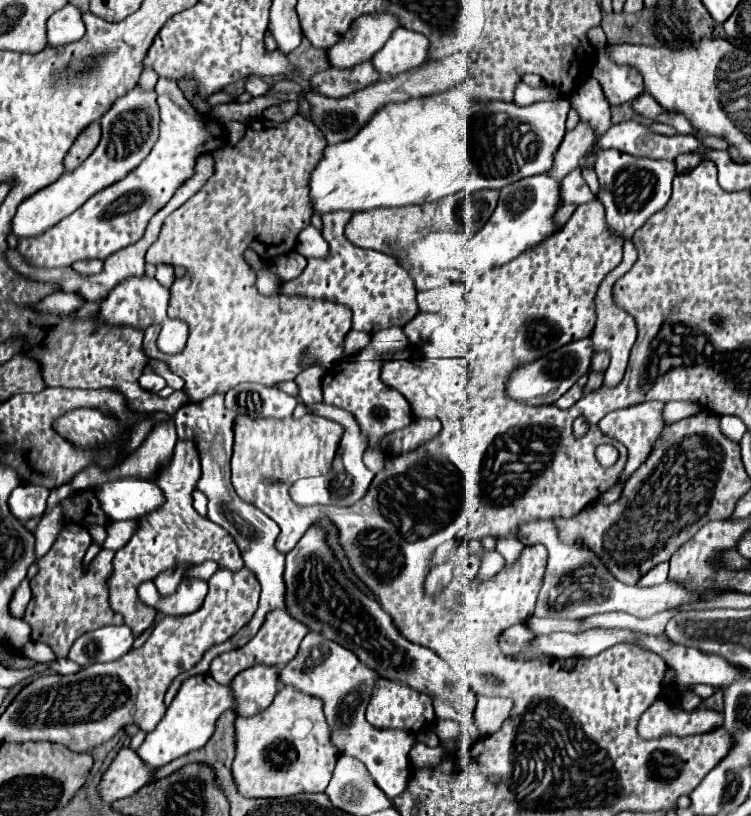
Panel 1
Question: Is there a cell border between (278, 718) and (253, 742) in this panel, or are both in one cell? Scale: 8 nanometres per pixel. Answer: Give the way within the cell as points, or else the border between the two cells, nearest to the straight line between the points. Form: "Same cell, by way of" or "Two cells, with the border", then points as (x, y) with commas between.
Same cell, by way of (268, 734)

